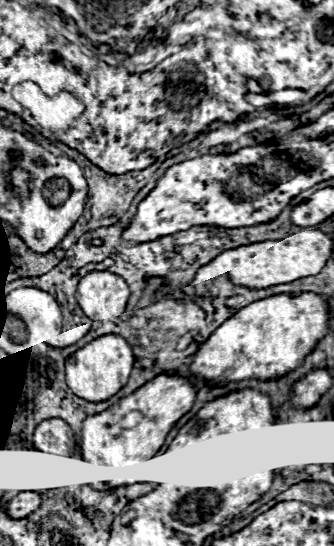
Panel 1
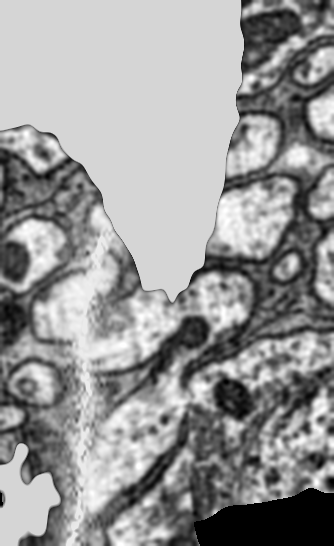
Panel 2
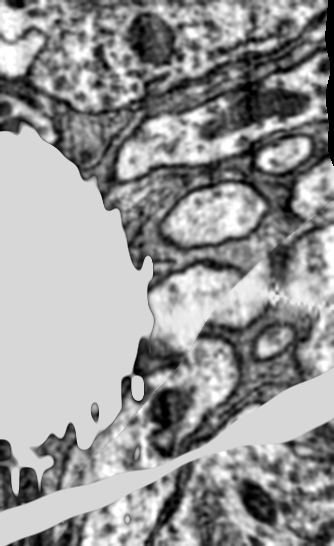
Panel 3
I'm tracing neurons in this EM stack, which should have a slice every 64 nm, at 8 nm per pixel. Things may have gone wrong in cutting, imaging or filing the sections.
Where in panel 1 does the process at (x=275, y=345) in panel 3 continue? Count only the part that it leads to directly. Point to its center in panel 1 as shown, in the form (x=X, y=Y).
(x=307, y=392)

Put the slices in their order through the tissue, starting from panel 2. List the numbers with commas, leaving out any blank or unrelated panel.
2, 1, 3

